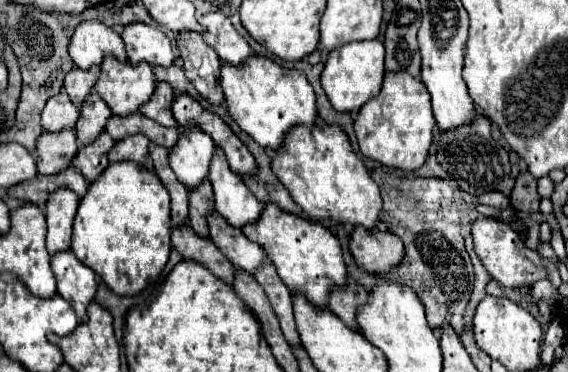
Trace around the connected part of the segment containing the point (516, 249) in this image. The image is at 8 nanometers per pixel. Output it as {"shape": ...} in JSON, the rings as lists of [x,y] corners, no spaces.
{"shape":[[[478,216],[476,222],[472,224],[472,238],[478,258],[500,286],[520,288],[520,286],[532,286],[534,282],[548,278],[548,270],[540,260],[540,256],[536,256],[536,252],[530,250],[508,224],[502,224],[496,218]]]}

